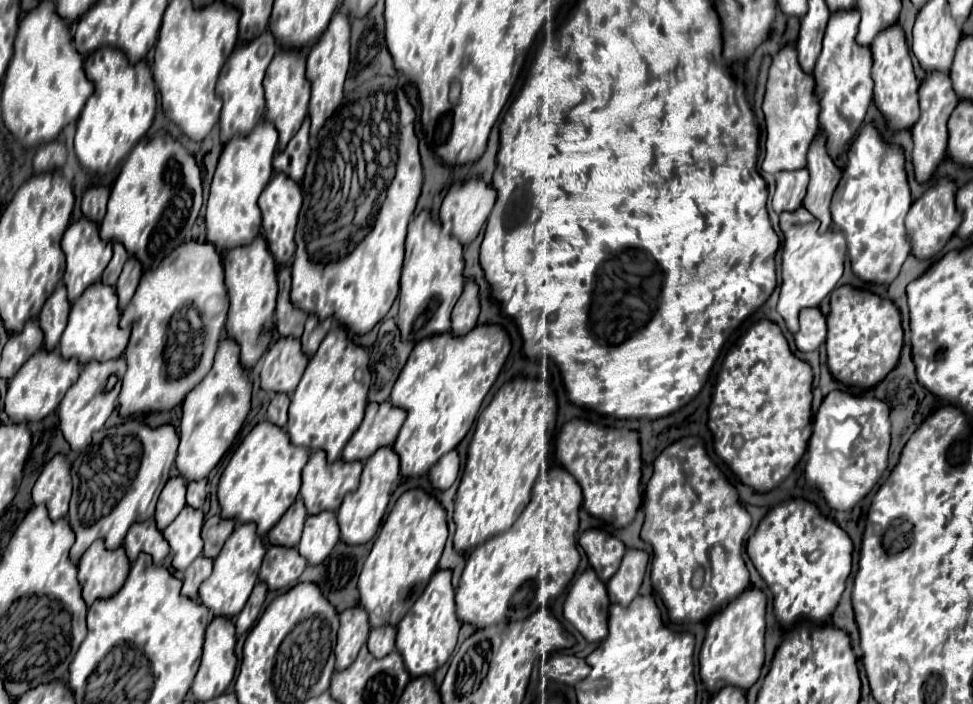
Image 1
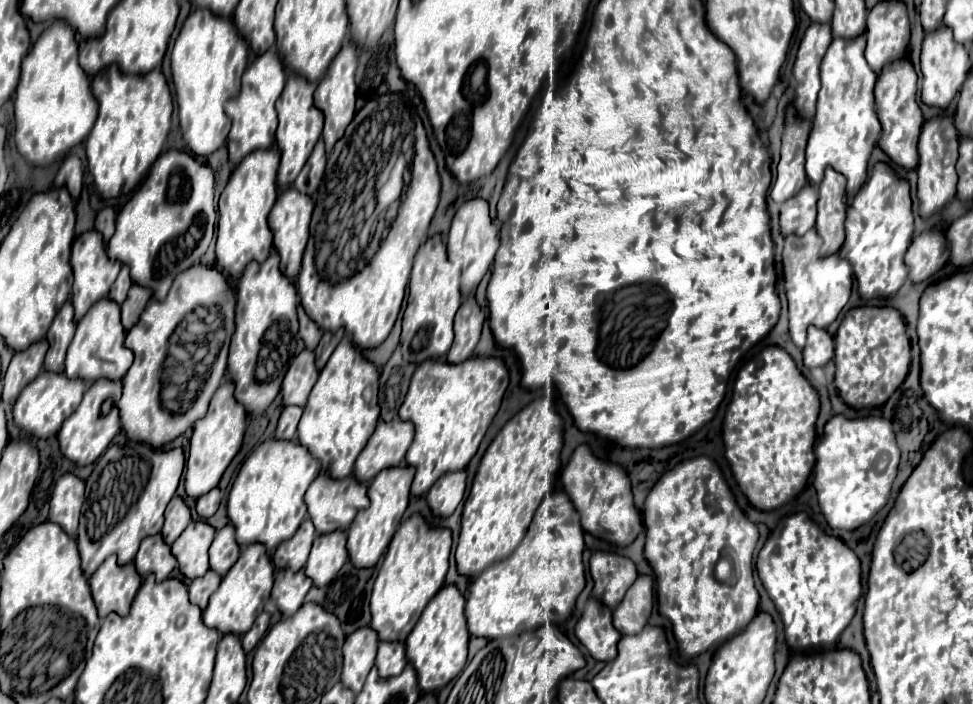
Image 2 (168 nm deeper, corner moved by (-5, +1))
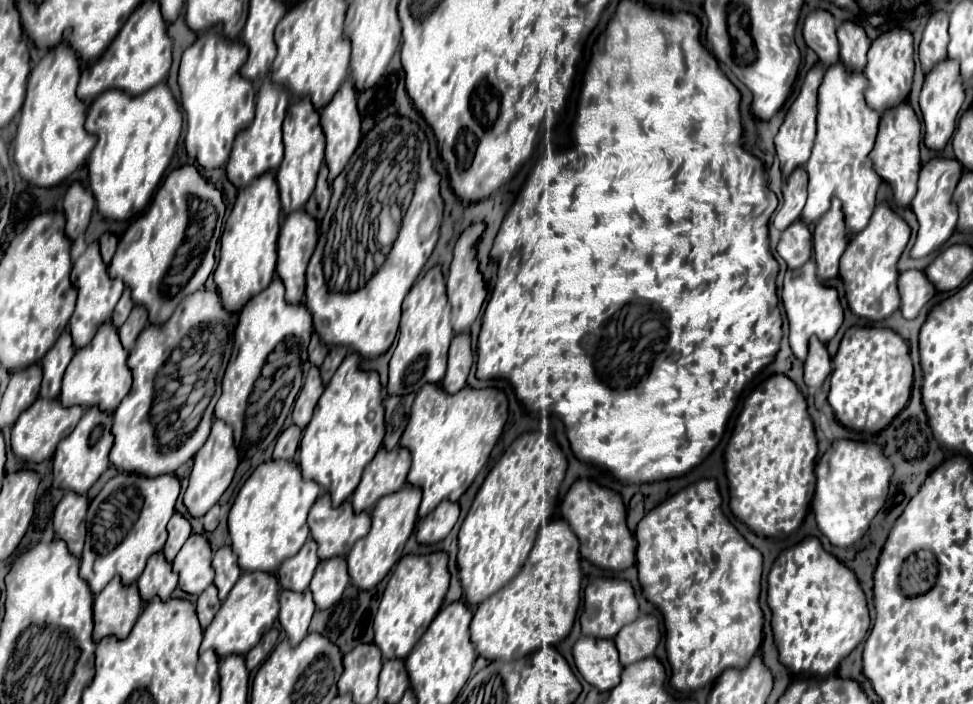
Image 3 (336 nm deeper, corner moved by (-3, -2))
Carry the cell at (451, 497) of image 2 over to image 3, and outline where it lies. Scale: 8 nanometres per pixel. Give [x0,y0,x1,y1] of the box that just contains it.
[416,501,458,545]

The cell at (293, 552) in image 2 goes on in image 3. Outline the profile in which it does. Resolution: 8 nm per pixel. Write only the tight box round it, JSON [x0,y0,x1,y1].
[278,539,320,593]

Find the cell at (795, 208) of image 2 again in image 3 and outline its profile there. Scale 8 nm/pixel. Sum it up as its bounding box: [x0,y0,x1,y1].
[778,221,812,269]

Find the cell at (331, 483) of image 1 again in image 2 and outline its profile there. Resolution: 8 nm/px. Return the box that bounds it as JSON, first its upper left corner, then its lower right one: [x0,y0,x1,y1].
[304,474,370,534]

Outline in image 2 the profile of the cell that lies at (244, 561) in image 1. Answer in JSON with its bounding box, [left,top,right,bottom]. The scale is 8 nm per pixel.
[204,546,274,634]

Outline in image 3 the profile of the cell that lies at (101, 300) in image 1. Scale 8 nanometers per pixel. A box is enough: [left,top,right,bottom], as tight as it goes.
[60,323,132,413]

